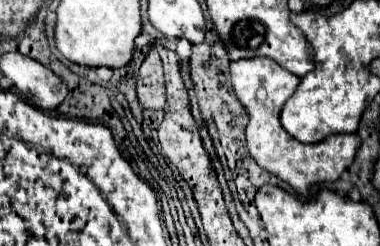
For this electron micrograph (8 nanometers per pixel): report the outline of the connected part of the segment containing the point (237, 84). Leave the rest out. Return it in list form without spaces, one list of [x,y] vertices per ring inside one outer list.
[[[256,57],[256,59],[232,61],[230,77],[232,77],[232,89],[236,91],[236,97],[240,97],[240,103],[244,105],[249,116],[246,147],[258,167],[290,183],[298,193],[306,195],[310,185],[336,181],[342,175],[342,171],[346,171],[352,165],[356,149],[360,147],[360,137],[356,133],[330,135],[326,141],[320,141],[316,145],[304,145],[294,137],[290,137],[280,125],[282,105],[290,99],[290,95],[296,91],[300,83],[296,75],[284,71],[268,57]]]

